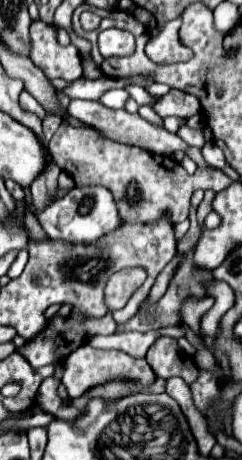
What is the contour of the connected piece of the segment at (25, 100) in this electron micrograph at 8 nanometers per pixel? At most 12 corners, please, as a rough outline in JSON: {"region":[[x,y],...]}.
{"region":[[27,91],[21,93],[21,109],[35,113],[43,119],[45,109],[31,97]]}

